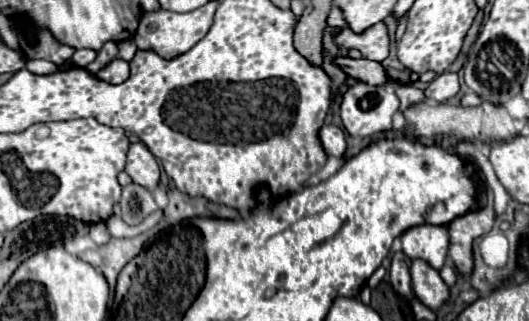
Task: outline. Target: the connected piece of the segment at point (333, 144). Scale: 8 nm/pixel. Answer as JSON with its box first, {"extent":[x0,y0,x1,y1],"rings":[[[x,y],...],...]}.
{"extent":[318,124,346,158],"rings":[[[324,124],[320,128],[318,136],[320,136],[320,142],[322,142],[322,148],[324,148],[326,156],[336,156],[336,158],[344,156],[344,152],[346,152],[346,140],[344,140],[344,132],[338,126]]]}

